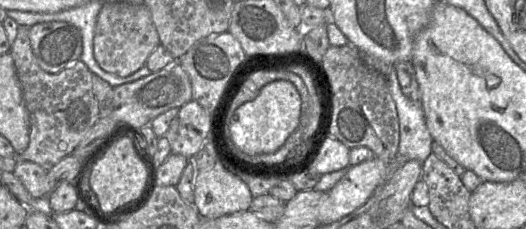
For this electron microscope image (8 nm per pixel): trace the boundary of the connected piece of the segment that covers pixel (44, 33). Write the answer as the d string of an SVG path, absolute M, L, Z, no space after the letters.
M64 21L37 23L29 28L29 39L38 65L48 73L59 73L80 59L80 30Z

